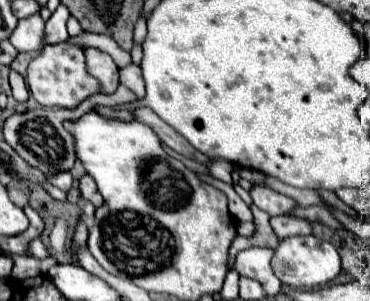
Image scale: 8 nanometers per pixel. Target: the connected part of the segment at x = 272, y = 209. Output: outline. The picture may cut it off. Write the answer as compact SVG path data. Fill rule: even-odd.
M253 185L251 199L259 209L269 213L271 217L273 215L285 215L287 211L291 211L297 205L295 199L291 199L287 195L281 195L277 191L269 189L269 187L261 187L261 185Z

